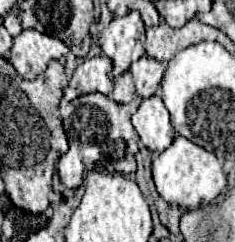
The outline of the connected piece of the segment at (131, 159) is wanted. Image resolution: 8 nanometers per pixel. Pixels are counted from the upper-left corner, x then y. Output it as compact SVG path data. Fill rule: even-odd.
M87 93L63 107L61 119L69 139L69 151L59 159L57 171L65 187L77 189L81 185L83 175L91 169L111 175L135 173L135 155L139 151L137 133L131 125L131 113L125 105L119 105L101 93Z

